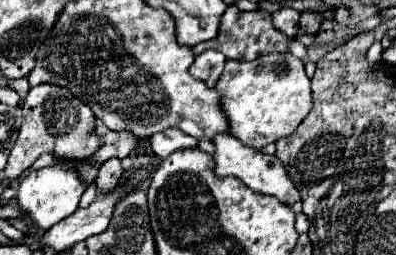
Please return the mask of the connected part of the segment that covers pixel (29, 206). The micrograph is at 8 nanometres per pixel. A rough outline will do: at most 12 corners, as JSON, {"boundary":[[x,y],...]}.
{"boundary":[[60,166],[22,180],[16,200],[48,230],[78,208],[86,184]]}

